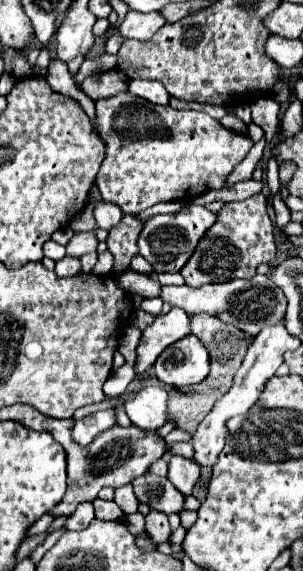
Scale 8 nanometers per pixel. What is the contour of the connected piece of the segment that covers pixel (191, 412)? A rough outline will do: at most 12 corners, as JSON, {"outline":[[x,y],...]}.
{"outline":[[210,314],[192,334],[210,354],[210,374],[168,392],[168,422],[194,434],[248,350],[242,330]]}

